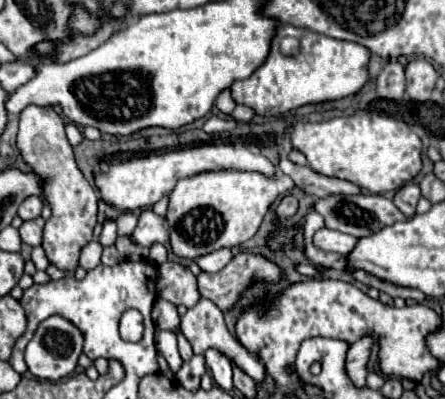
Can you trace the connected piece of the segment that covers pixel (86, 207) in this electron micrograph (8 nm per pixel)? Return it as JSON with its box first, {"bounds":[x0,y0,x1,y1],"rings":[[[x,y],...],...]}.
{"bounds":[17,106,97,272],"rings":[[[27,106],[19,116],[17,146],[23,160],[45,176],[45,198],[53,210],[53,216],[45,222],[43,250],[53,266],[63,272],[75,272],[79,266],[79,250],[93,240],[93,228],[97,224],[97,192],[79,172],[71,144],[65,136],[65,124],[53,108]]]}

